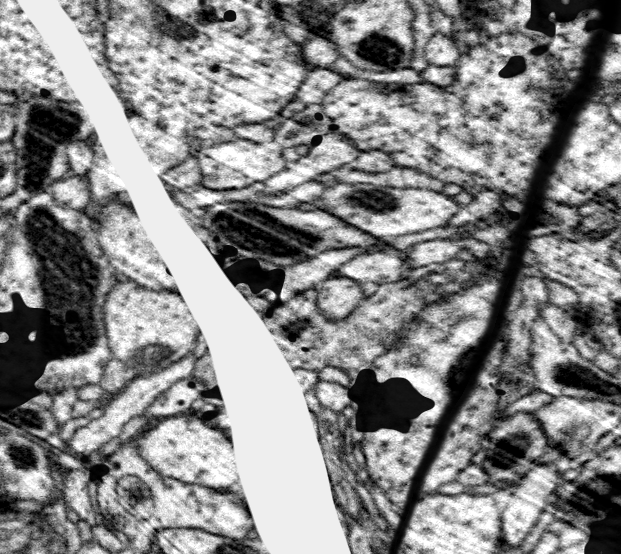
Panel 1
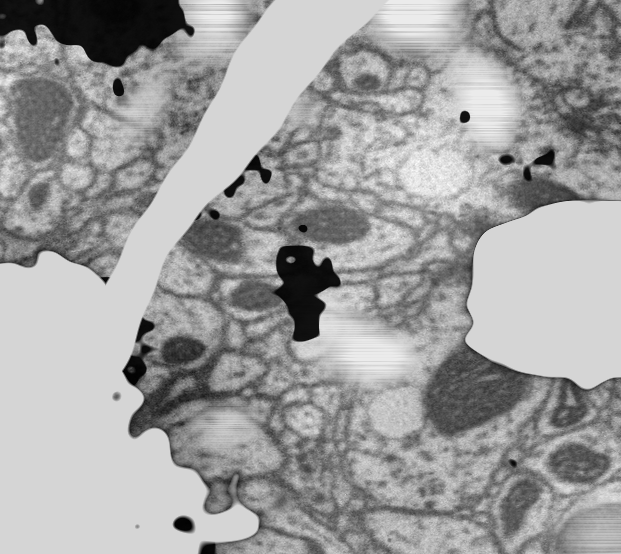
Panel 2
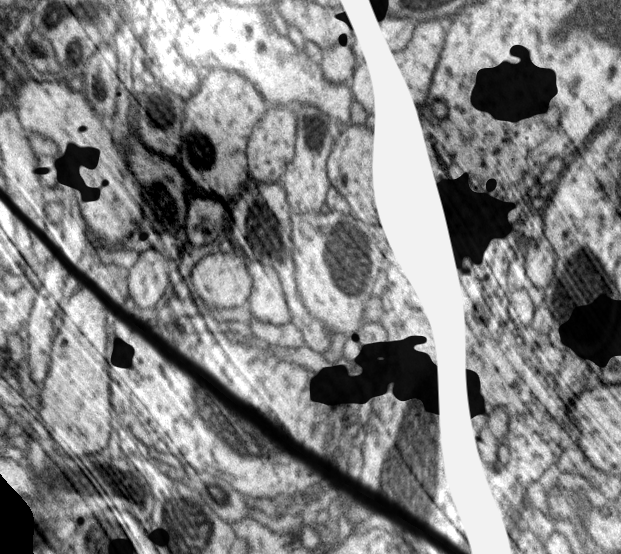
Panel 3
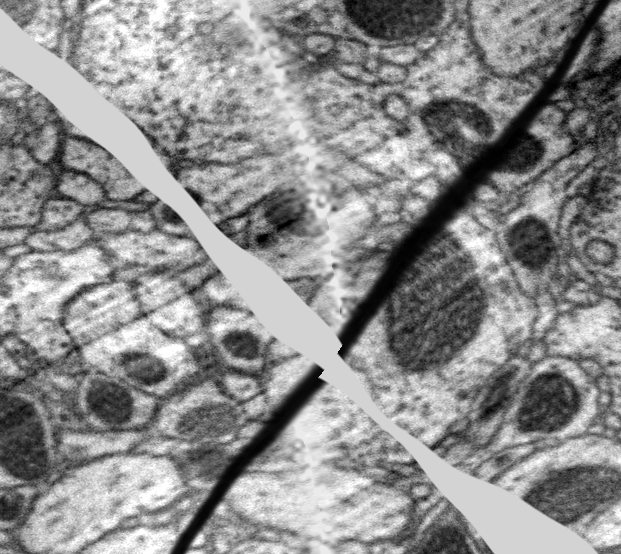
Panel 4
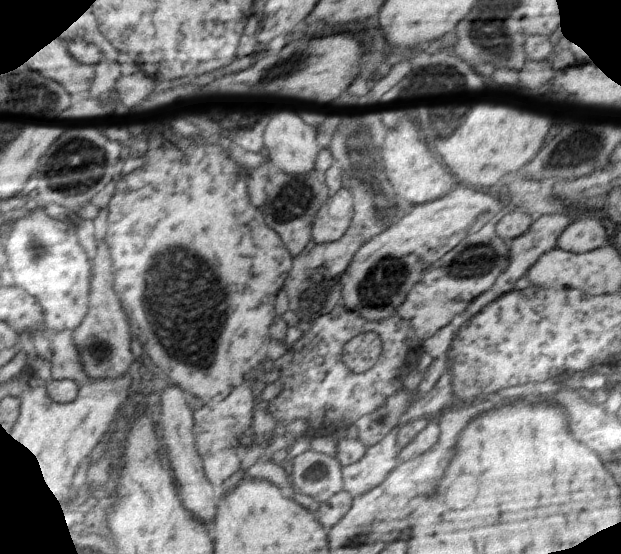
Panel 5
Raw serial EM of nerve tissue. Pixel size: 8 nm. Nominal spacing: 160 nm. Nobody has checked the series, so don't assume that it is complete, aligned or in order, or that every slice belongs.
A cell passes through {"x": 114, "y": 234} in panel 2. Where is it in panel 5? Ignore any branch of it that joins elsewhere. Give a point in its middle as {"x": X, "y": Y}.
{"x": 414, "y": 173}

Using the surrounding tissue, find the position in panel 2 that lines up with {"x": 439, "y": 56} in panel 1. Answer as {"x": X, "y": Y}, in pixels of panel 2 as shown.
{"x": 418, "y": 79}

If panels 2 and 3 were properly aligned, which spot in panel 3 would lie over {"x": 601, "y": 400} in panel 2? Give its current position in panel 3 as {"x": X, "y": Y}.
{"x": 251, "y": 542}

